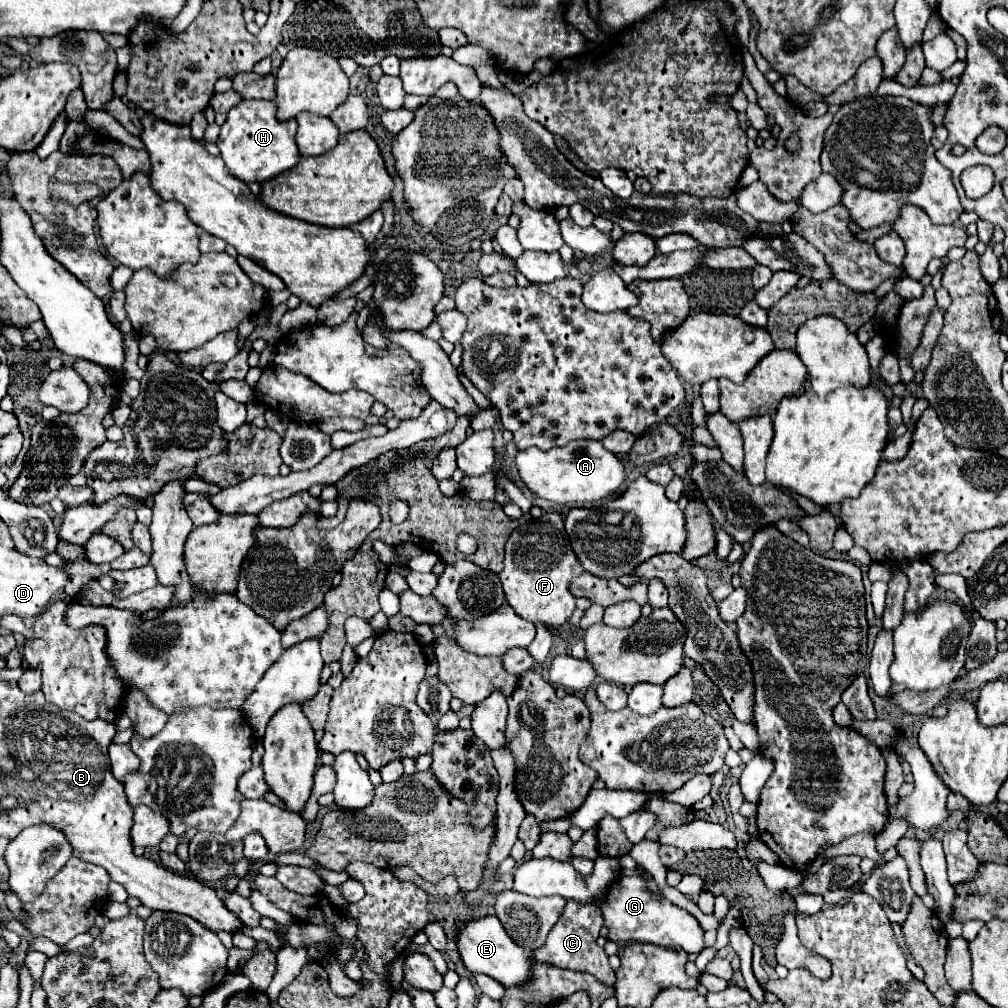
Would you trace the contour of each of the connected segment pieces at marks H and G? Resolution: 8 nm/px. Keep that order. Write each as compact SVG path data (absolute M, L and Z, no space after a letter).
M243 99L227 113L227 121L221 125L217 147L227 171L245 183L263 183L299 163L299 151L295 145L297 121L279 121L275 117L275 101L265 99Z
M619 877L611 891L607 893L601 905L603 921L609 927L609 941L615 943L651 943L659 947L677 947L685 953L701 953L705 949L705 931L699 921L685 909L673 905L663 897L655 897L649 889L645 879L641 877Z

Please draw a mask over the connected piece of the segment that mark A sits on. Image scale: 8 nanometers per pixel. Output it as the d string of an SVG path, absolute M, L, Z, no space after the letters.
M573 439L563 447L553 447L551 451L543 451L539 447L529 447L527 451L519 451L517 453L517 469L519 475L523 479L523 483L539 497L559 503L559 505L593 505L599 503L607 497L611 497L613 493L619 491L619 487L625 483L625 463L611 451L607 451L603 447L601 441L595 439Z

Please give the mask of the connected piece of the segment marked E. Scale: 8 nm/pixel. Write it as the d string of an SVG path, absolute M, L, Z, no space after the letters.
M483 917L483 919L473 919L467 923L461 923L459 927L459 953L465 963L465 967L471 973L483 973L493 977L495 981L503 983L503 987L519 987L531 981L531 969L533 963L529 961L527 953L523 947L519 947L503 929L501 921L493 917Z

